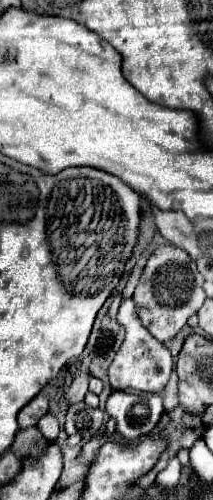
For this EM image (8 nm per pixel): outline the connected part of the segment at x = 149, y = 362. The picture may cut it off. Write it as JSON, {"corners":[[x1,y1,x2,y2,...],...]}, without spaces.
{"corners":[[123,299,117,311,117,321,125,327,127,335,125,341,121,345,121,349,117,351,111,367,109,367,109,381,113,389,137,389,137,391,147,391,147,393,157,393,163,391,171,371,157,371,157,363,159,367,165,367,171,363,171,355,167,355,165,345,157,343,157,339,153,339,153,335,141,325,141,321,137,319,135,313,135,303,131,299]]}

